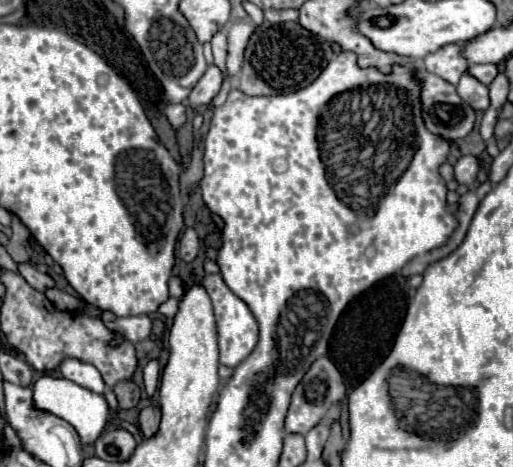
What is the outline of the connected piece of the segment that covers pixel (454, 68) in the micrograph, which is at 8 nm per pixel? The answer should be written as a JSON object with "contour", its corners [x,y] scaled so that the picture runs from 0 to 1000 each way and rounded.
{"contour":[[[879,92],[879,96],[867,96],[864,105],[852,105],[848,113],[836,113],[828,126],[828,148],[836,156],[848,156],[856,165],[864,165],[867,173],[891,182],[895,165],[910,152],[914,135],[903,126],[899,118],[899,101]]]}

